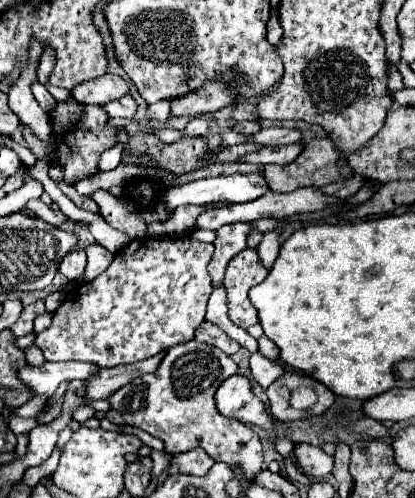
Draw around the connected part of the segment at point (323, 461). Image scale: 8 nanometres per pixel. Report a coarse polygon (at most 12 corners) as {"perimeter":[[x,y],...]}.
{"perimeter":[[298,445],[298,465],[310,477],[328,477],[334,457],[320,447]]}

